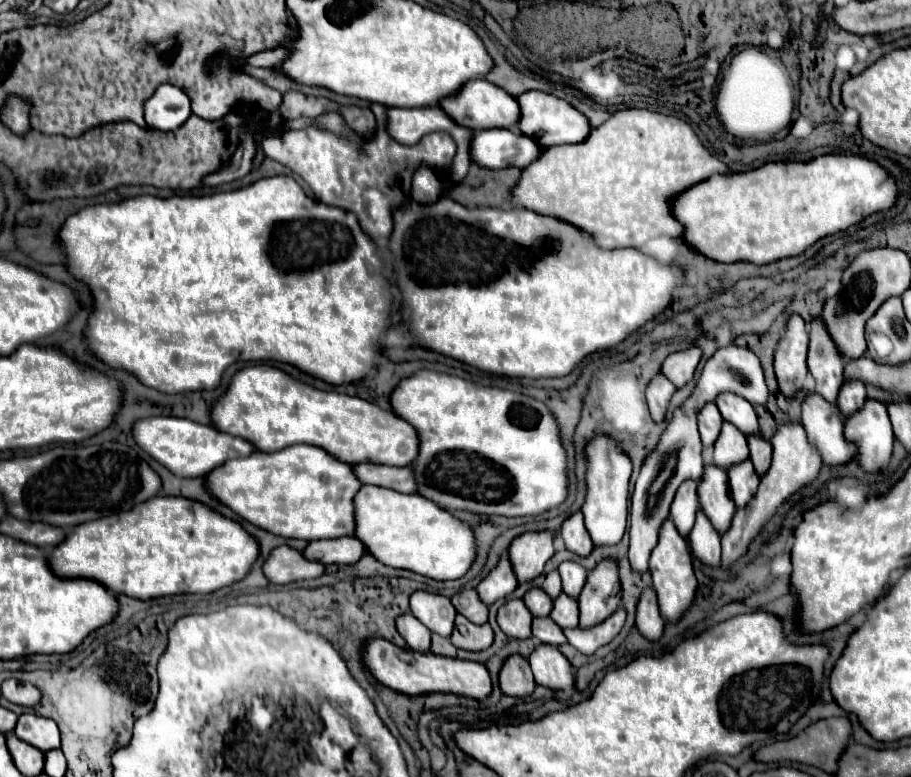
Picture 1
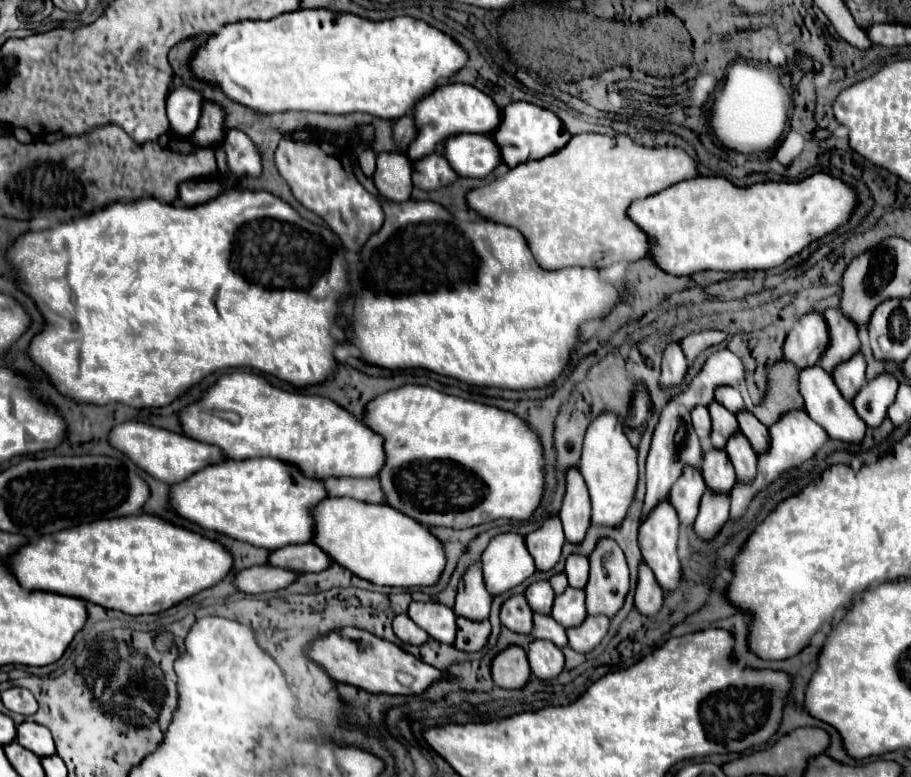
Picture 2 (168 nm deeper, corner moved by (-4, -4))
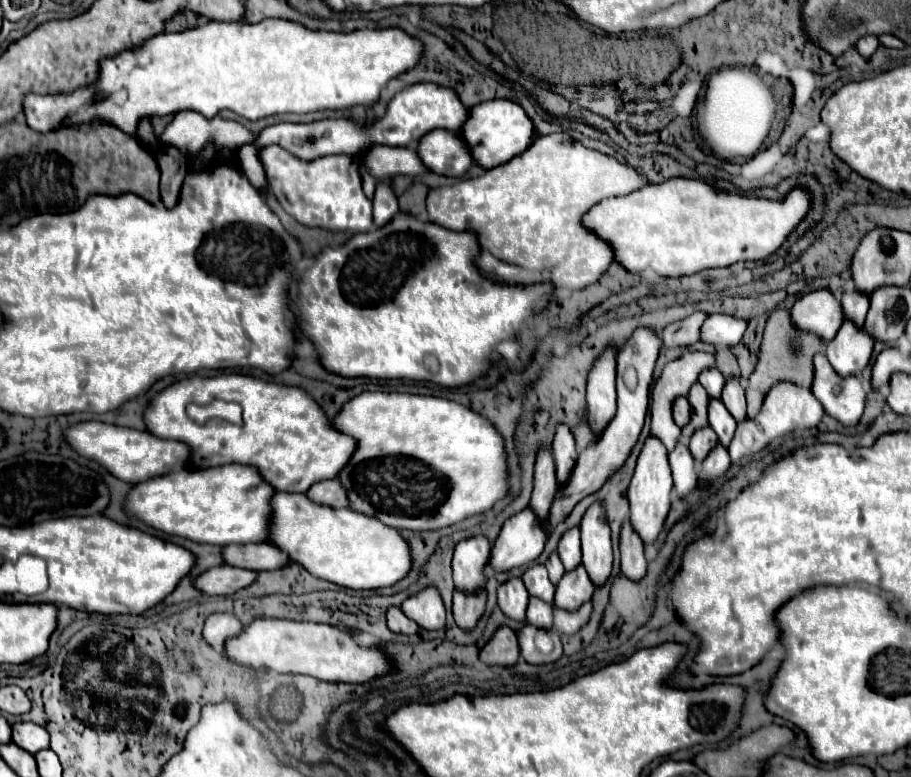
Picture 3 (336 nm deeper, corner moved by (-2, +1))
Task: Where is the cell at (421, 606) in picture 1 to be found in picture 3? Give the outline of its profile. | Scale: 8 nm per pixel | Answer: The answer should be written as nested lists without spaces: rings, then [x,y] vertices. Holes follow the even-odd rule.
[[[425,587],[403,601],[401,611],[413,619],[421,629],[435,631],[445,627],[445,605],[437,587]]]

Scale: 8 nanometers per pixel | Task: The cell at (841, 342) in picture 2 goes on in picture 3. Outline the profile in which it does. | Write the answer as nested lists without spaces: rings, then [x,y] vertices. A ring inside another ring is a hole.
[[[857,289],[843,293],[841,305],[843,305],[843,313],[847,319],[853,319],[859,327],[865,323],[865,315],[869,309],[869,295],[867,293],[861,293]]]

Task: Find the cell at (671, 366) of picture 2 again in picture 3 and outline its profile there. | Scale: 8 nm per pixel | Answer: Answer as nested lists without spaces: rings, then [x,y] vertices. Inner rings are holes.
[[[697,311],[685,319],[679,319],[671,325],[667,325],[661,333],[665,347],[689,347],[691,343],[699,341],[699,331],[703,321],[707,319],[707,313]]]

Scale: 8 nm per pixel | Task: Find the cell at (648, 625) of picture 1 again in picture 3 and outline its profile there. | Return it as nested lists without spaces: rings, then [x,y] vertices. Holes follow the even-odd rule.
[[[629,519],[623,521],[619,545],[621,545],[621,571],[629,579],[639,581],[647,573],[647,559],[643,555],[643,541],[631,527]]]

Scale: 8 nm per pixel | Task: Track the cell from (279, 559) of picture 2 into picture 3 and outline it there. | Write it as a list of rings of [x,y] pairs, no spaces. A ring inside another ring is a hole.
[[[247,543],[247,545],[227,545],[221,549],[223,563],[233,563],[231,567],[241,567],[249,571],[269,571],[275,567],[289,565],[289,559],[277,547],[269,543]]]

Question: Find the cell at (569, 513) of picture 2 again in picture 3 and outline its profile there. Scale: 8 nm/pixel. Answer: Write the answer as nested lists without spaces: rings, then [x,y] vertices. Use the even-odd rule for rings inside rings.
[[[567,425],[555,427],[555,437],[551,443],[555,467],[557,467],[557,483],[563,485],[567,481],[567,475],[571,473],[575,461],[577,461],[577,451],[575,451],[575,441],[573,433]]]

